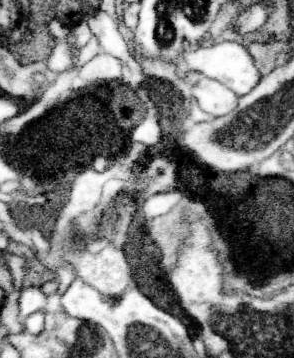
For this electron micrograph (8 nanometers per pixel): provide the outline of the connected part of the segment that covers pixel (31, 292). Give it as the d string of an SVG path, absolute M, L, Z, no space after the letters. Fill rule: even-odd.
M27 287L21 293L19 299L19 315L27 317L35 311L41 311L47 305L47 295L41 291L41 287Z

